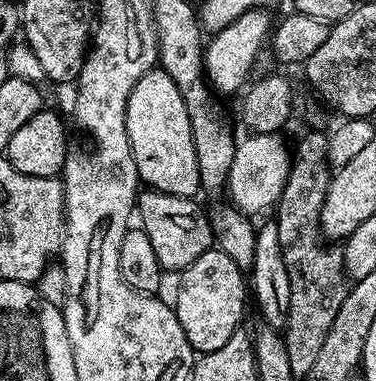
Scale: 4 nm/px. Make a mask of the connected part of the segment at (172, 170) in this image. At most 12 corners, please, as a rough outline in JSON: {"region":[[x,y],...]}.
{"region":[[147,71],[126,105],[145,188],[201,190],[190,117],[166,72]]}

